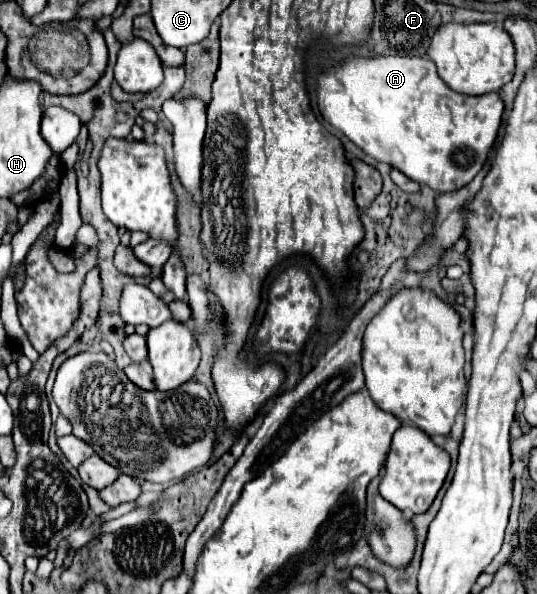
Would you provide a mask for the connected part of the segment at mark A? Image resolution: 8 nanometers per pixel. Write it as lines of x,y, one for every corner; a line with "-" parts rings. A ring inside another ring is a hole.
348,56
342,62
334,64
332,68
328,68
326,72
320,72
316,78
316,92
318,92
318,108
320,114
326,122
330,122
336,130
340,130
344,136
348,136
362,152
366,152
368,156
372,156
378,162
386,162
392,168
398,168
400,172
404,172
408,178
416,180
418,184
430,186
436,192
450,192
454,188
462,188
464,184
468,184
484,166
488,152
494,146
494,140
498,136
498,128
502,122
502,112
504,112
504,104
500,100
500,96
496,92
492,94
482,94
482,96
466,96
466,94
458,94
454,90
450,90
442,78
436,72
436,64
430,58
416,58
416,56
374,56
374,58
362,58
362,56
-
456,152
466,152
468,154
468,164
460,166
454,162
454,154

